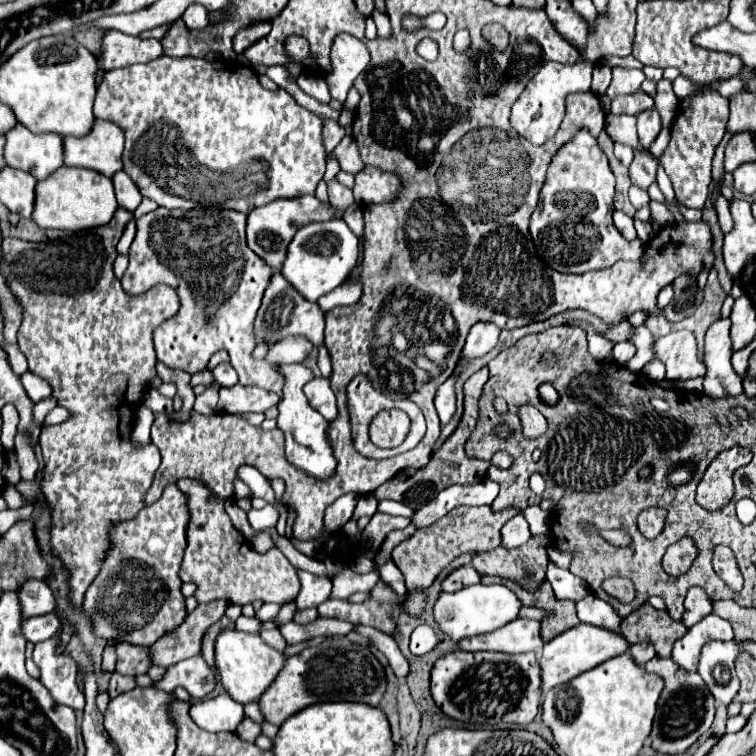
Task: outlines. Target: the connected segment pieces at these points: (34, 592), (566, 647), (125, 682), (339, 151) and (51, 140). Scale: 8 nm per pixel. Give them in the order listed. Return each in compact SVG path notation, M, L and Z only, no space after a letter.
M29 579L29 583L25 583L25 587L21 587L21 591L17 591L17 595L19 595L23 617L53 613L53 609L55 609L53 593L45 585L45 581Z
M577 625L575 629L569 629L549 643L543 645L541 657L539 657L539 667L541 667L541 691L547 693L549 689L563 685L565 681L571 681L573 677L597 667L599 663L607 661L609 657L617 657L625 653L629 647L629 641L625 641L623 635L617 635L607 629L599 629L593 625Z
M113 673L111 677L111 683L109 683L109 697L115 699L119 694L122 694L129 690L128 686L132 686L132 689L136 687L135 677L119 675L119 673Z
M345 137L335 149L333 149L333 159L339 163L341 171L347 173L359 173L363 169L363 161L359 157L359 149L353 137Z
M21 123L5 133L5 163L23 169L37 181L63 165L63 137L55 133L35 135Z

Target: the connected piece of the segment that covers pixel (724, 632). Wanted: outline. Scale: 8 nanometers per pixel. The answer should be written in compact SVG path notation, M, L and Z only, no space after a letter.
M711 613L703 621L695 623L691 629L687 629L687 633L681 639L677 639L677 643L673 645L671 659L685 671L697 671L699 651L707 641L711 641L711 639L729 641L733 637L735 637L735 631L733 631L731 623L727 619L721 619L715 613Z

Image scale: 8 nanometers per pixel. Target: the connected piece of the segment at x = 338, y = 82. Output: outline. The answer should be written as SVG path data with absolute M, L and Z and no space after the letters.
M347 33L337 35L331 47L331 71L325 75L329 95L343 104L349 89L353 87L353 81L367 65L369 51L365 43Z

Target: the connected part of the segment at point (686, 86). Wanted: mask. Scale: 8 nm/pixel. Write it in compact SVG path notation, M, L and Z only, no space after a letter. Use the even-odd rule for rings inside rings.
M679 75L679 77L673 81L673 93L675 93L679 99L691 95L695 89L697 89L697 87L695 87L687 77L683 77L683 75Z

